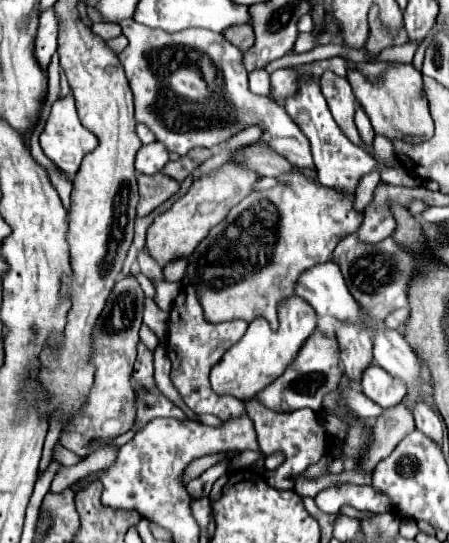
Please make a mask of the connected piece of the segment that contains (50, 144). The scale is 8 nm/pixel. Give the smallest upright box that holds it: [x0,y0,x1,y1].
[41,94,97,176]

